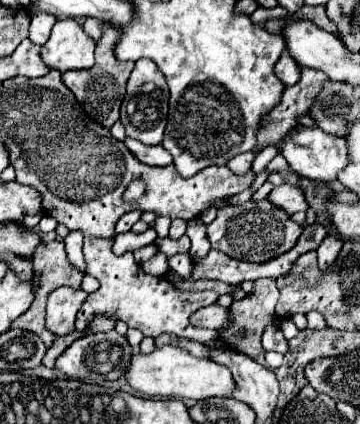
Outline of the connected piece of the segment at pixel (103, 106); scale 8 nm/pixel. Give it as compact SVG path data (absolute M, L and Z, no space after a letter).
M109 27L103 33L103 37L97 41L95 65L91 69L79 69L79 71L65 71L63 73L63 83L75 93L77 101L87 111L87 115L107 129L119 119L119 107L121 107L121 101L125 95L125 83L129 79L129 73L133 71L131 61L123 63L115 57L115 45L117 45L119 37L121 37L121 31L117 31L115 27Z

